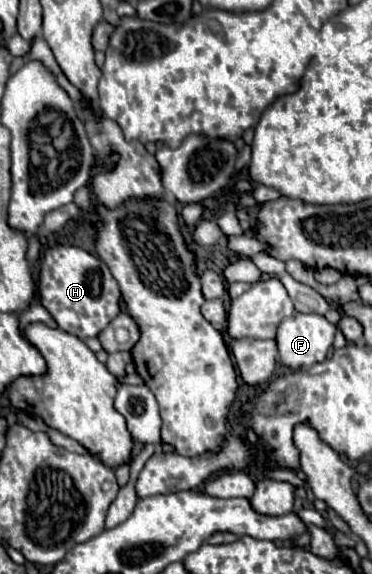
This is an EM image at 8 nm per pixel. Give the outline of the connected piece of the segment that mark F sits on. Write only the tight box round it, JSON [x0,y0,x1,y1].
[276,314,336,368]

